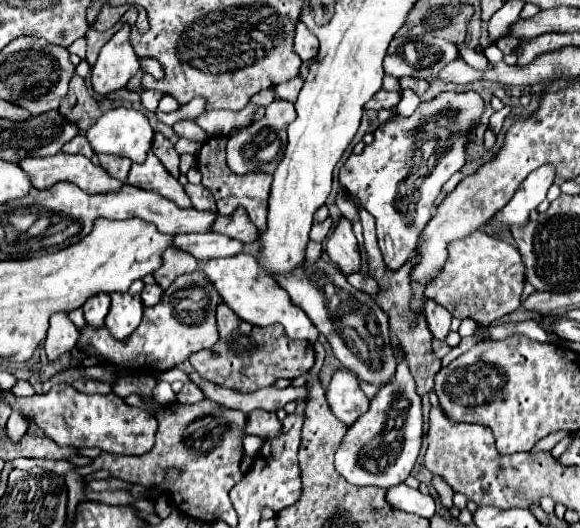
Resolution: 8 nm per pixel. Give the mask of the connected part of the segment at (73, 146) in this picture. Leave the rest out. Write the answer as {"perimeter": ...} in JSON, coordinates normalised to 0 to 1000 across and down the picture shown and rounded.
{"perimeter":[[[133,254],[126,265],[119,265],[112,277],[109,277],[109,288],[116,292],[143,292],[150,299],[157,299],[164,288],[157,284],[157,273],[150,269],[150,258],[147,254]]]}

